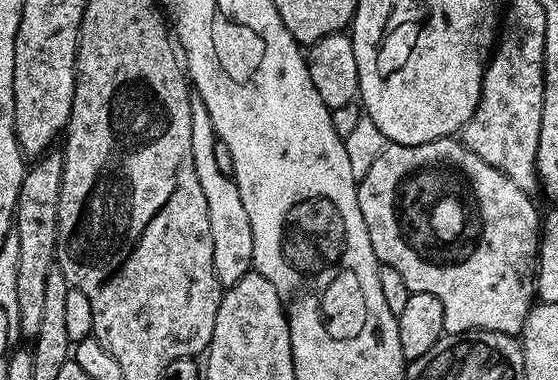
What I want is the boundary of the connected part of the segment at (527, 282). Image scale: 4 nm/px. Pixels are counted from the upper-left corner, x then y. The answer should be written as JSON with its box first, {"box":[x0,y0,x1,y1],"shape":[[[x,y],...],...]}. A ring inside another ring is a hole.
{"box":[356,138,542,336],"shape":[[[456,138],[435,140],[418,146],[389,143],[378,158],[378,162],[374,162],[372,169],[358,181],[356,193],[358,194],[358,206],[362,210],[362,218],[366,222],[366,230],[370,234],[370,246],[374,250],[377,260],[381,264],[398,270],[398,274],[402,274],[402,282],[406,282],[409,292],[434,294],[434,298],[438,298],[438,302],[442,302],[445,333],[501,332],[507,336],[523,333],[524,319],[532,311],[534,301],[538,296],[536,277],[540,258],[542,216],[541,213],[536,213],[536,208],[532,205],[533,197],[529,193],[523,192],[509,176],[502,174],[502,170],[490,166],[490,162],[482,162],[482,158],[478,158],[478,154],[471,152]]]}

